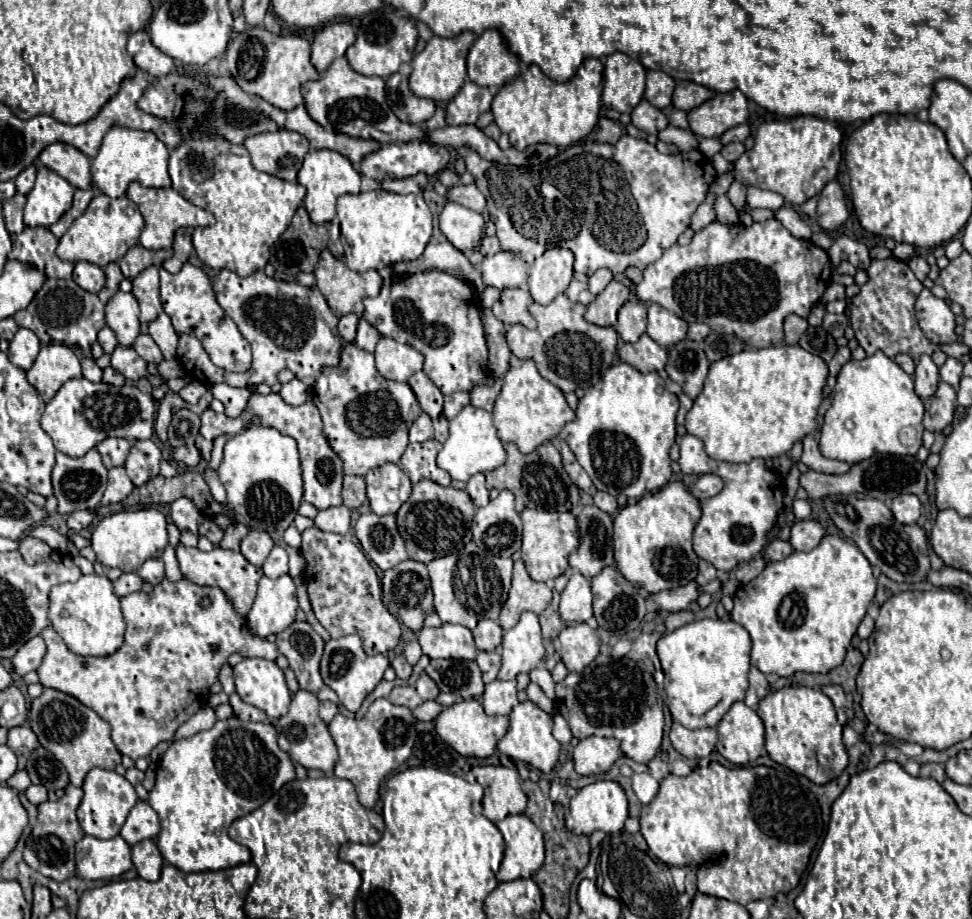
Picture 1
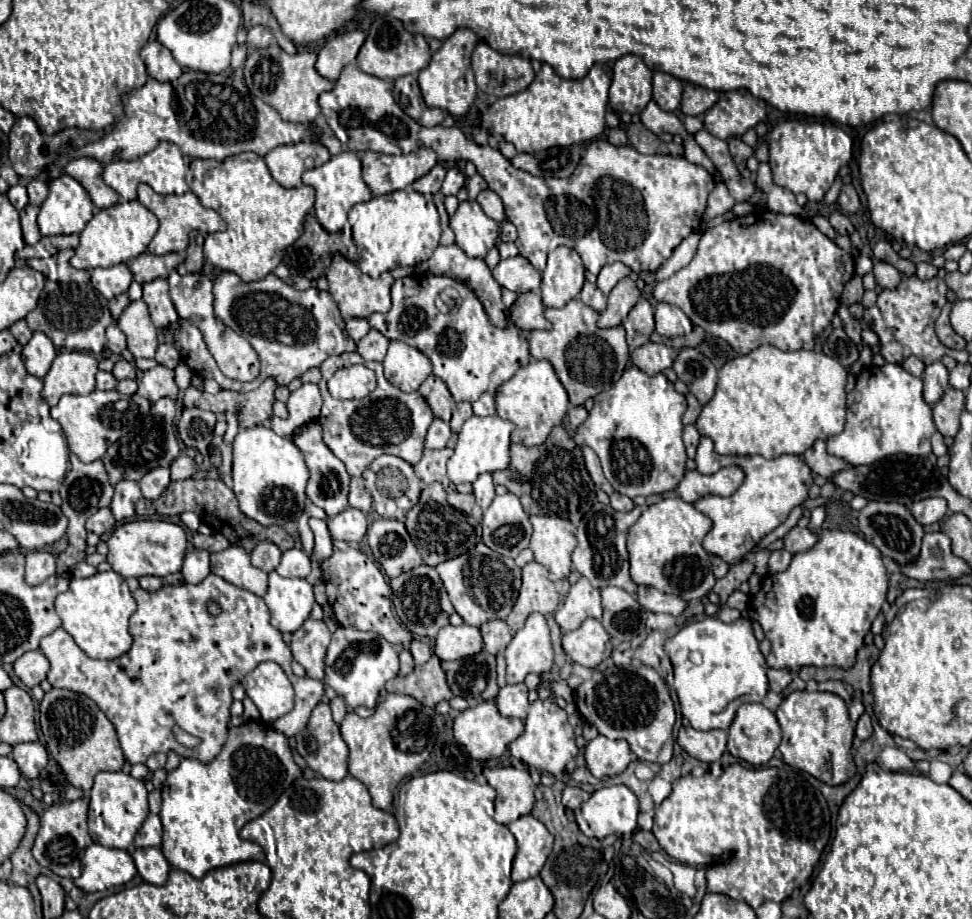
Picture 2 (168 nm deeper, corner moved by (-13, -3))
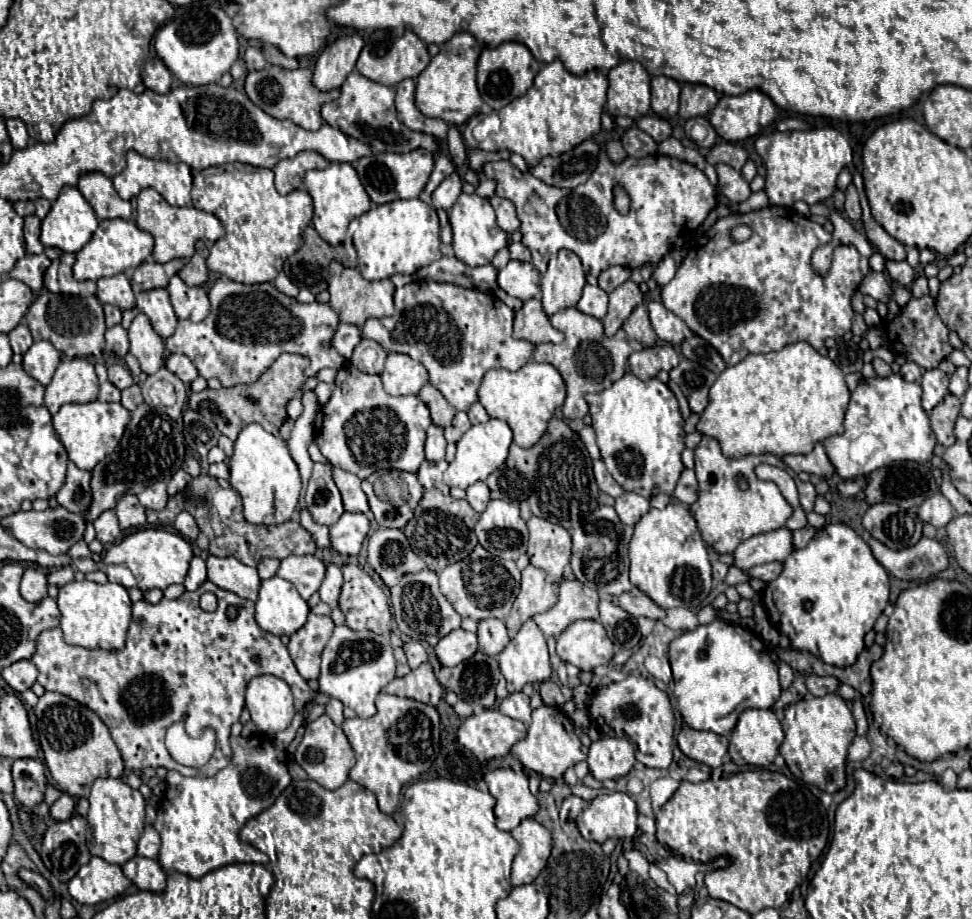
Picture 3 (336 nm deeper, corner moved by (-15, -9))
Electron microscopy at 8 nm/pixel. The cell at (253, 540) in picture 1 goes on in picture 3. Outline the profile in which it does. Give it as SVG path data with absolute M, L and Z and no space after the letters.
M263 558L257 566L259 570L259 578L261 580L267 580L267 578L273 578L277 574L277 568L279 568L279 560L277 558Z

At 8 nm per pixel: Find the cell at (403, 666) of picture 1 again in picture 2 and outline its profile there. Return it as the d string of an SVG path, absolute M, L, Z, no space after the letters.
M401 650L401 652L399 652L399 658L401 658L401 670L399 670L399 674L401 674L401 676L407 676L409 672L413 672L415 664L413 664L411 652L409 652L409 650Z

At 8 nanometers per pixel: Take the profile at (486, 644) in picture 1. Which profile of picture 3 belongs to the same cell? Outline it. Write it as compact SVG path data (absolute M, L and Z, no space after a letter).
M487 618L479 622L477 636L479 636L479 650L491 656L497 656L509 642L509 632L503 620L497 620L497 618Z

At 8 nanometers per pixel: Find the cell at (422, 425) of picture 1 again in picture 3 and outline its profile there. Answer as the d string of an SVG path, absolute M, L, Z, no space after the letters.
M431 424L427 428L427 440L425 440L425 458L429 462L439 462L445 460L445 436L443 436L443 428Z

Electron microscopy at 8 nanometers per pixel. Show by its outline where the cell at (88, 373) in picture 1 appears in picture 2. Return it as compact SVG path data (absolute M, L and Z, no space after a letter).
M97 372L97 390L113 390L117 386L117 378L111 372Z

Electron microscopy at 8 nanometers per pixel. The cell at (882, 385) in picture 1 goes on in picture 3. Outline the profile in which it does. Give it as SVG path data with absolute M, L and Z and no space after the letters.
M899 374L863 380L851 392L843 426L845 432L841 436L823 440L827 458L843 480L867 476L891 462L927 462L931 460L933 448L937 444L929 426L929 416L921 408L921 386L917 382L903 380Z

